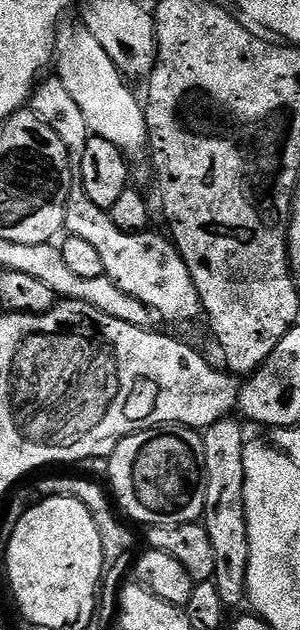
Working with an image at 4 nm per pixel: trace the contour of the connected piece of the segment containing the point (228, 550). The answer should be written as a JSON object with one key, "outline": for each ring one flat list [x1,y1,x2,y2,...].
{"outline":[[237,417,221,419,215,425,204,428,203,461,205,462,205,504,201,519,207,529,207,537,211,537,211,545,215,548,215,573,212,583,219,589,219,601,223,601,226,609,233,609,246,602,245,582,247,581,247,565,249,564,249,538,247,537,247,509,245,508,245,470,243,469,243,453,247,436,241,428,242,420]]}

